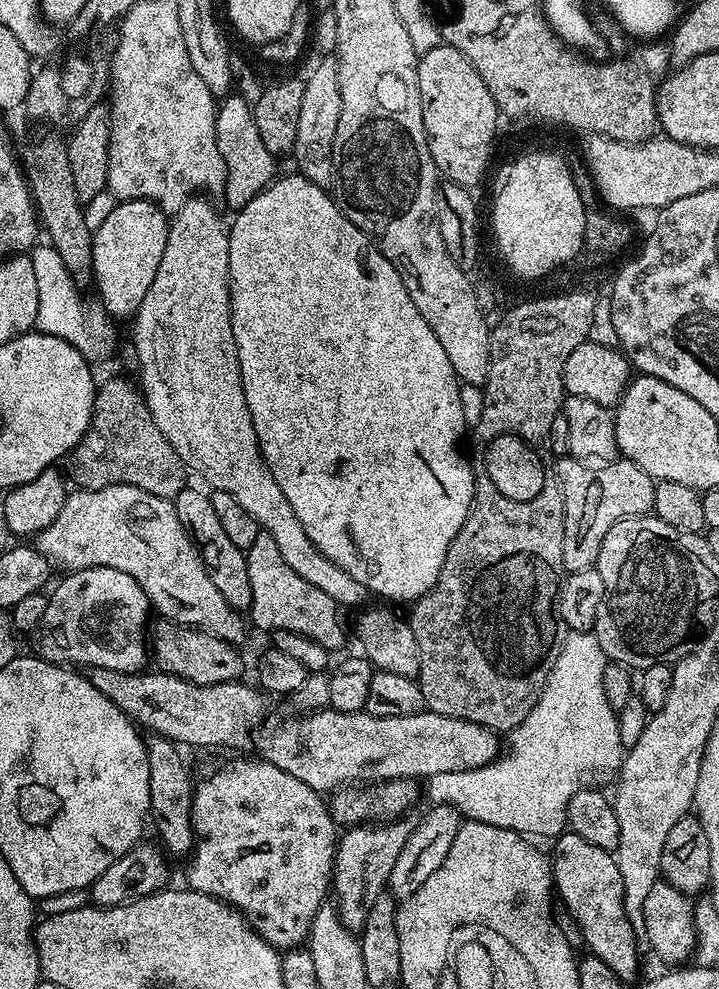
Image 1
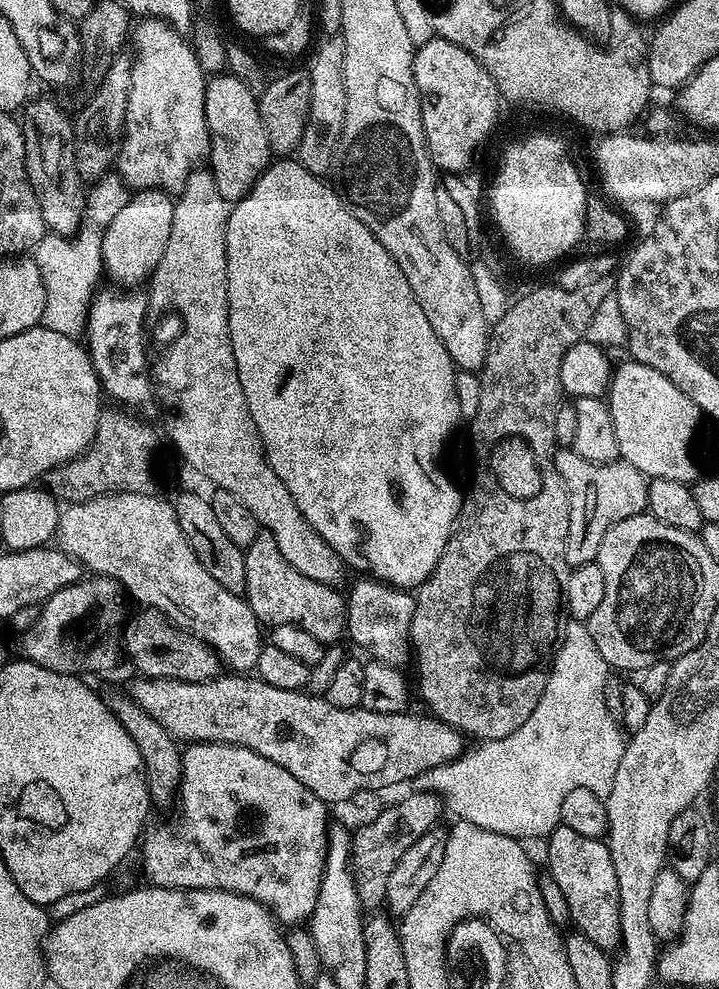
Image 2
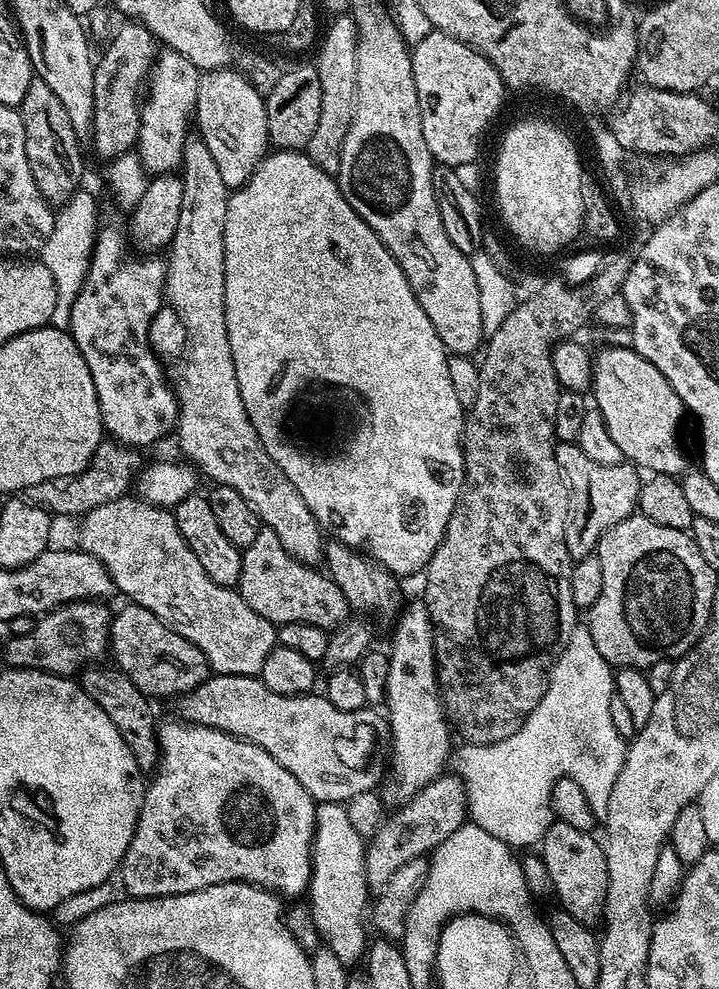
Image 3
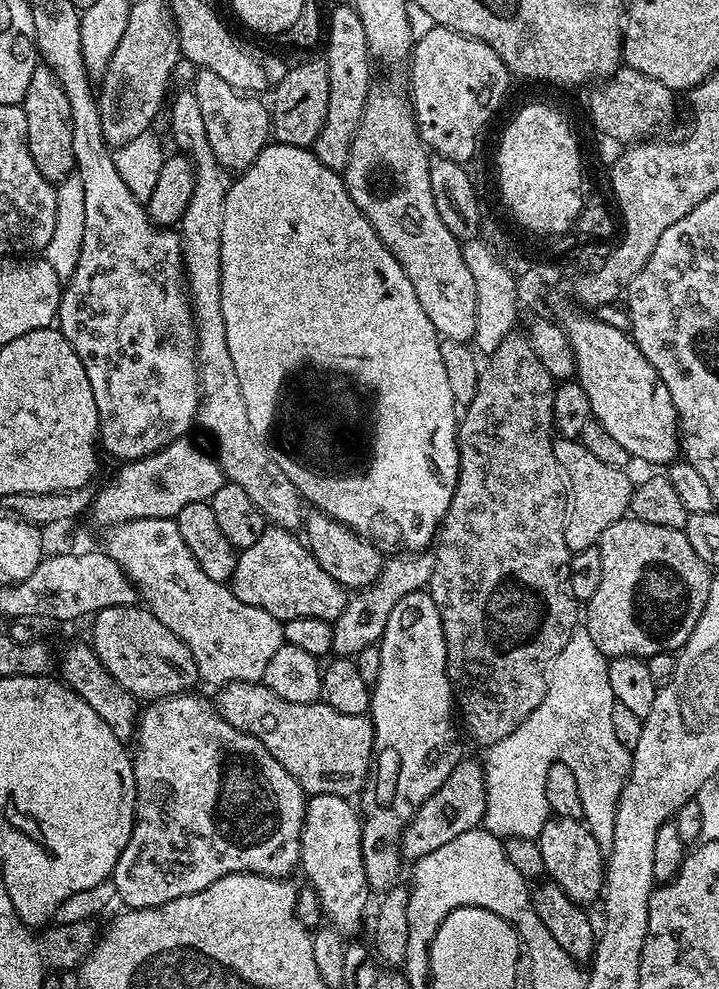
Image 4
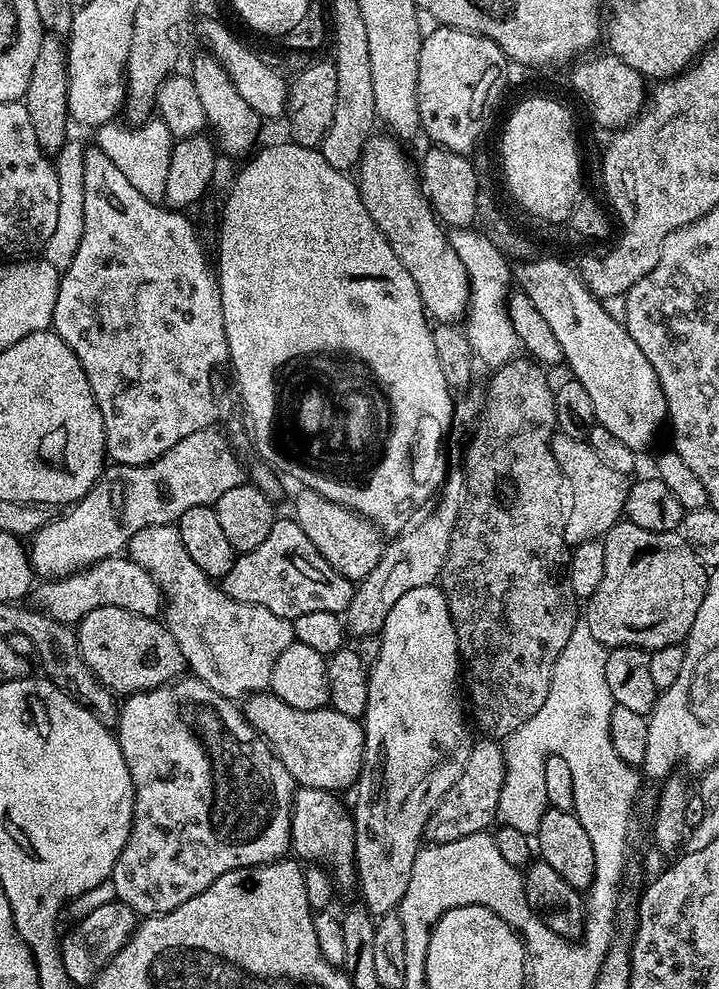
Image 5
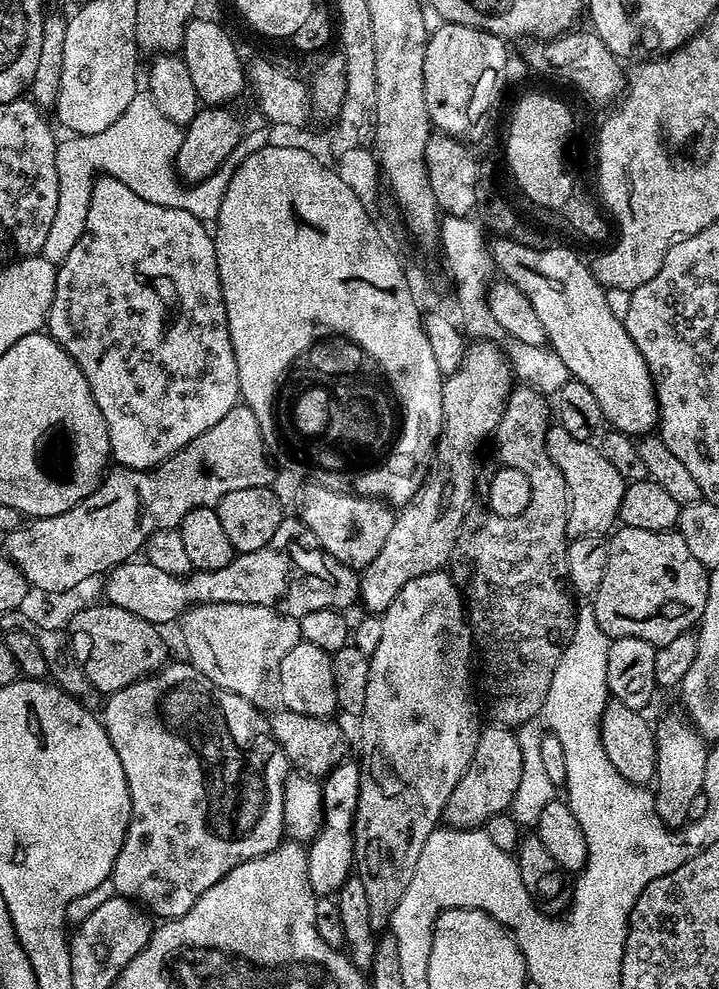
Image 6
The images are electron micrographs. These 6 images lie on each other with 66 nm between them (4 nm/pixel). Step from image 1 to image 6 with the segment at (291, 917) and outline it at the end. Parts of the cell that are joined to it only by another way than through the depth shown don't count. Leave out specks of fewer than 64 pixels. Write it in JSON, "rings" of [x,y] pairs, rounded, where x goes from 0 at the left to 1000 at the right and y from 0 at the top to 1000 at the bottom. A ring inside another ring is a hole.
{"rings":[[[235,669],[211,684],[154,701],[142,712],[142,731],[153,746],[153,754],[159,754],[159,762],[164,762],[164,770],[170,770],[170,783],[175,783],[184,812],[184,829],[178,832],[172,854],[159,872],[153,887],[163,906],[188,911],[213,927],[252,926],[270,916],[270,912],[275,912],[275,908],[281,908],[281,904],[287,904],[287,900],[292,900],[292,896],[298,896],[298,892],[303,892],[314,883],[325,880],[325,876],[369,866],[396,848],[392,807],[403,774],[392,754],[381,746],[374,725],[342,706],[320,702],[320,698],[309,698],[309,694],[298,694],[298,690],[292,690],[292,686],[287,686],[287,681],[281,681],[267,671]]]}

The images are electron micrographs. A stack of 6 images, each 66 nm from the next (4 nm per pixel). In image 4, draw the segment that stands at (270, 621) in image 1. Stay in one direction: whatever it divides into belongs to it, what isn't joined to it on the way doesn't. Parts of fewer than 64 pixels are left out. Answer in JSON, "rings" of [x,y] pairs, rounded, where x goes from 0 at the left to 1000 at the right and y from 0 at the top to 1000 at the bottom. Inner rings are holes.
{"rings":[[[382,532],[369,533],[364,544],[330,561],[320,594],[342,613],[359,613],[359,617],[370,617],[370,621],[391,629],[409,625],[448,625],[465,629],[483,613],[485,604],[481,596],[469,586],[459,584],[448,572],[442,572],[427,549],[410,537]]]}

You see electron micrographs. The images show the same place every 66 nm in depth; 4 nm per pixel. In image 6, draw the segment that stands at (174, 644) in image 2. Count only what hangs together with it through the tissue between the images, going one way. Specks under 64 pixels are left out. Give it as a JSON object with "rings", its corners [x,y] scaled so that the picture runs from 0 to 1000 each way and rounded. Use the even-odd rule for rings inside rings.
{"rings":[[[149,609],[125,613],[124,616],[108,617],[92,634],[102,667],[110,671],[118,686],[139,702],[154,702],[170,698],[186,690],[221,679],[229,671],[235,670],[234,651],[223,639],[227,638],[218,632],[192,625],[192,621],[181,621],[181,617],[170,617]]]}

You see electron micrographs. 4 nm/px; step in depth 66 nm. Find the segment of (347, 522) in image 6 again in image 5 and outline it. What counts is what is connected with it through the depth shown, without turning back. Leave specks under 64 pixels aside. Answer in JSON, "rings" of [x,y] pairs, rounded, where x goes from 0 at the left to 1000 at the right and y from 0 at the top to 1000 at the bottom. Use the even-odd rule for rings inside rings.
{"rings":[[[419,492],[416,496],[406,514],[412,517],[409,519],[412,530],[420,532],[426,544],[437,548],[442,560],[448,560],[448,564],[453,564],[453,568],[459,568],[459,572],[465,572],[470,580],[491,588],[506,586],[509,580],[515,580],[515,576],[526,572],[526,564],[531,564],[534,559],[537,546],[523,533],[523,529],[509,525],[501,518],[459,508],[459,504],[437,495]]]}

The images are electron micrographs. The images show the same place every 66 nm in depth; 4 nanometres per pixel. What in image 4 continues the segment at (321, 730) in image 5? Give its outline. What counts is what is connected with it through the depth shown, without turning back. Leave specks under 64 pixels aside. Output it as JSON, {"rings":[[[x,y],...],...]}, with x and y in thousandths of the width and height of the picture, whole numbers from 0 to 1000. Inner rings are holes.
{"rings":[[[325,690],[310,693],[306,700],[298,704],[298,711],[306,724],[320,734],[359,746],[387,770],[405,783],[424,802],[441,805],[442,803],[470,803],[485,807],[505,802],[515,789],[515,782],[520,777],[520,746],[523,738],[517,735],[516,727],[510,723],[470,722],[458,712],[441,710],[421,712],[420,710],[398,710],[398,706],[387,706],[381,698],[376,698],[364,690]]]}

